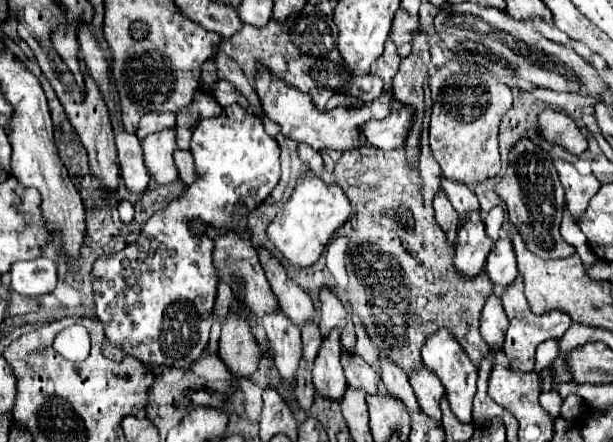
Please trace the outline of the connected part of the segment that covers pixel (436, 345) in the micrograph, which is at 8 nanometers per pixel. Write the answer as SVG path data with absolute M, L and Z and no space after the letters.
M443 328L437 330L437 334L431 334L431 338L427 338L427 342L423 342L423 350L421 350L423 362L439 376L441 384L445 386L451 410L455 412L455 416L461 422L471 422L471 408L473 408L473 396L475 396L475 382L477 382L477 366L469 360L469 356L463 352L463 348L459 346L459 342L455 342L453 334Z

